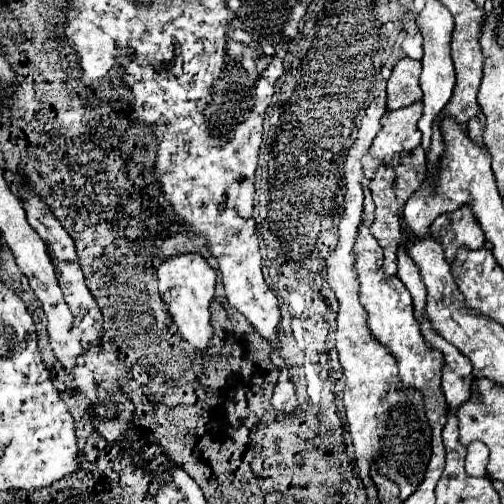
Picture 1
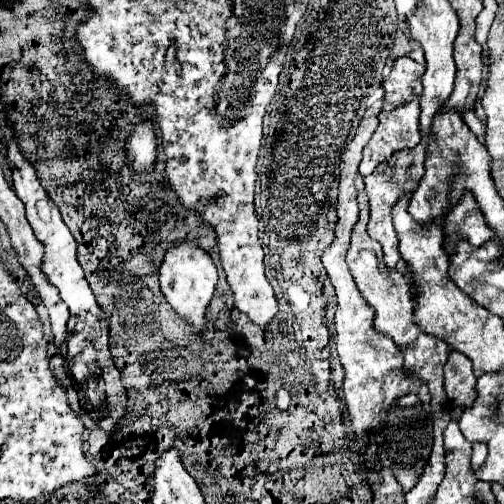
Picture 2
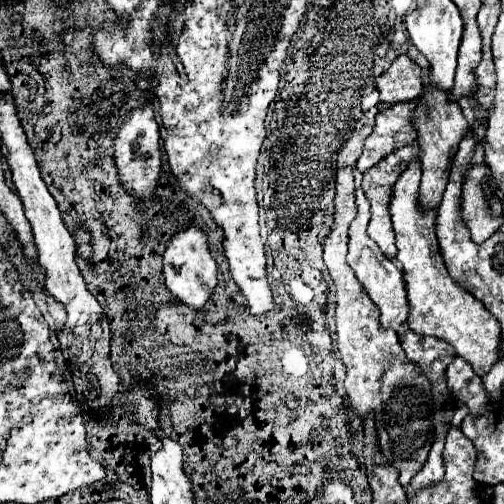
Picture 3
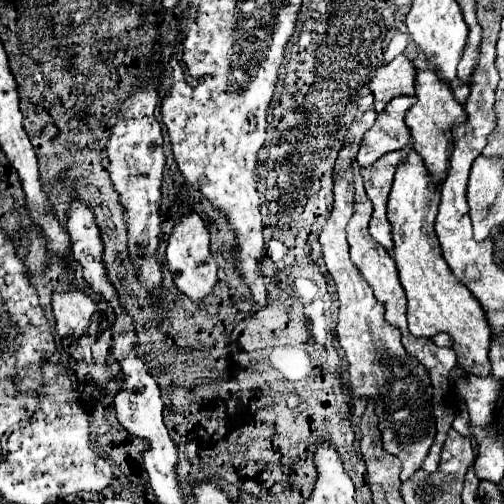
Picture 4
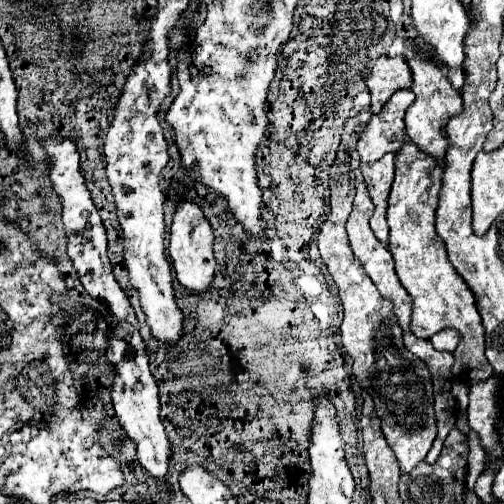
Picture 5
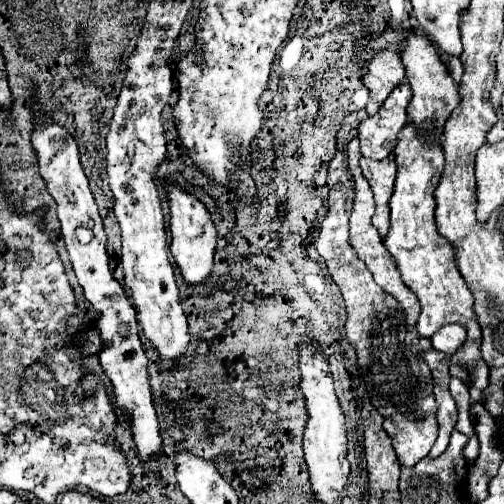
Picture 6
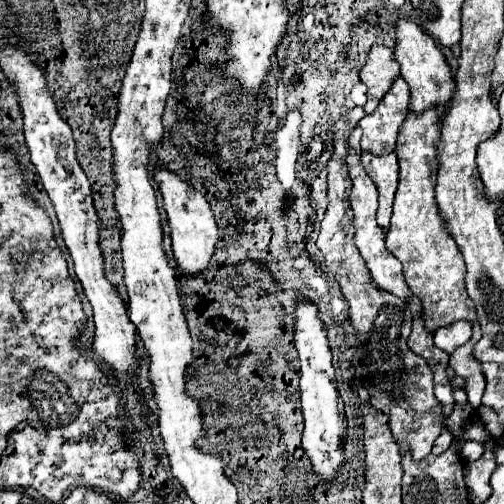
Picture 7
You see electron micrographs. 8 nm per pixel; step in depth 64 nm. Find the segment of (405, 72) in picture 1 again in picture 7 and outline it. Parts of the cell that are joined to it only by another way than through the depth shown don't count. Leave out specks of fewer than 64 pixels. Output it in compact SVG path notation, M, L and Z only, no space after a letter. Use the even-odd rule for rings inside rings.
M374 46L368 54L364 68L360 70L360 80L368 86L368 102L364 106L366 114L372 114L380 98L392 88L394 80L400 76L400 64L394 58L394 50L386 46Z

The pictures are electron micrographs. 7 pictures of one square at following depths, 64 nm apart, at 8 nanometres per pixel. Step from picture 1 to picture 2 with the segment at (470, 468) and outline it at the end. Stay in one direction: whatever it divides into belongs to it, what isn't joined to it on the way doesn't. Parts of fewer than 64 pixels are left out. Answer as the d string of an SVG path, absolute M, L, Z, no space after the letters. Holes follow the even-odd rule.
M480 442L472 444L472 470L474 470L474 472L484 464L486 456L488 456L488 448L486 448L486 444L480 444Z

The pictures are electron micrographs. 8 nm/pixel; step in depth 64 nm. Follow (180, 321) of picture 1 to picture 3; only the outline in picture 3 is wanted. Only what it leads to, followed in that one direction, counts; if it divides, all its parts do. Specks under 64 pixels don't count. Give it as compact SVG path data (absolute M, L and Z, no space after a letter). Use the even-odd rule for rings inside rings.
M186 228L174 236L164 252L164 278L166 288L174 296L176 302L192 308L202 310L208 298L216 288L216 262L208 250L206 236L198 228Z

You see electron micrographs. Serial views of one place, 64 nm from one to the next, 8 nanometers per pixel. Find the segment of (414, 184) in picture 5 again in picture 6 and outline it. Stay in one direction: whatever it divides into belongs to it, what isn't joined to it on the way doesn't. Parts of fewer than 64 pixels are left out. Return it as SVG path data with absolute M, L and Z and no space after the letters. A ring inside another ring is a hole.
M404 126L398 136L398 146L394 148L396 156L396 184L390 198L390 232L384 238L384 246L394 256L398 272L404 280L404 284L418 296L420 300L420 318L416 322L416 332L424 338L430 338L438 328L446 324L460 324L466 328L468 338L456 350L450 364L450 374L454 378L460 378L468 390L470 400L476 400L480 392L488 386L488 372L490 366L484 362L480 354L482 344L482 330L474 312L474 296L468 290L464 278L460 276L456 264L454 264L454 252L448 240L438 234L436 222L434 222L434 190L442 178L444 172L444 152L440 144L420 144L416 136L412 136L412 128Z

